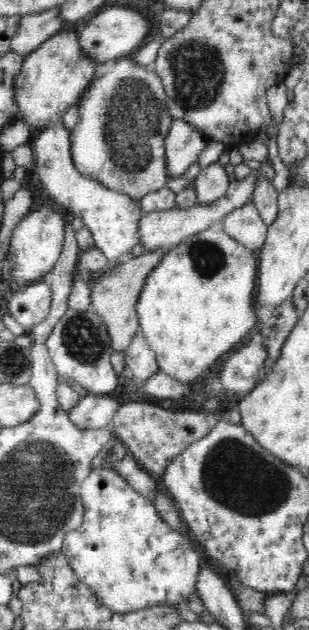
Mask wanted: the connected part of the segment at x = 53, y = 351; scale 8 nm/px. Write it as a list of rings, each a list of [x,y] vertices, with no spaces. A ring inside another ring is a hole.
[[[92,307],[84,312],[66,310],[60,321],[50,330],[46,346],[57,374],[76,380],[88,394],[108,395],[118,386],[118,375],[110,363],[113,348],[107,328]]]

